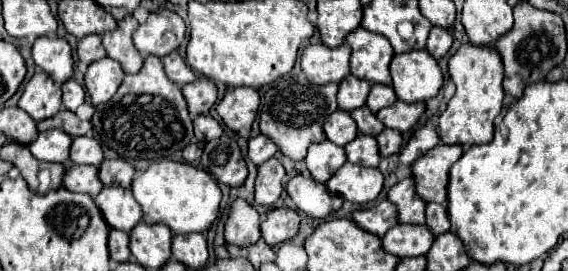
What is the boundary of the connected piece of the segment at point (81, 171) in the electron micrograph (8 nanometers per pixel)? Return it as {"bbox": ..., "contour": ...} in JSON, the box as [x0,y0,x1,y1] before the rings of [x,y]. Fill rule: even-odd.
{"bbox":[63,164,103,198],"contour":[[[69,164],[63,176],[63,188],[69,192],[85,192],[95,198],[103,190],[103,184],[97,176],[97,168],[85,164]]]}

